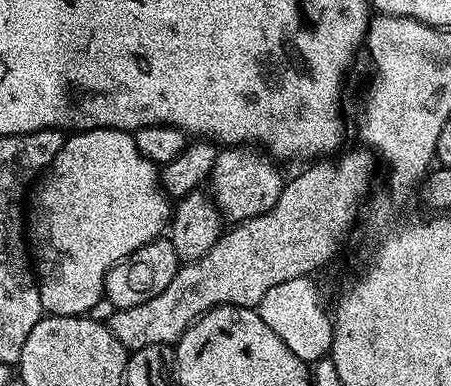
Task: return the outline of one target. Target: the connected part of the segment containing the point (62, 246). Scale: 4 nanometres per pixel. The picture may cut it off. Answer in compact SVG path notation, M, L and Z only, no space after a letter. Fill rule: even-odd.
M100 126L98 130L70 133L55 160L51 160L32 187L27 202L27 242L32 247L42 311L49 316L58 314L68 318L93 312L103 302L105 277L111 267L162 237L170 221L171 198L162 189L158 167L139 152L130 131Z

